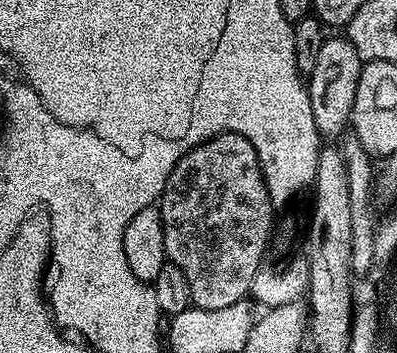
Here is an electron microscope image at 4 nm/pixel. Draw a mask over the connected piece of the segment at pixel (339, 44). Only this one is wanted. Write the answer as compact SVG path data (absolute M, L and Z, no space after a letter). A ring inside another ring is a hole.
M330 35L319 46L319 58L315 58L315 70L307 73L311 114L315 114L315 126L322 138L341 138L346 134L353 118L355 90L359 86L359 74L363 67L361 55L344 35Z

